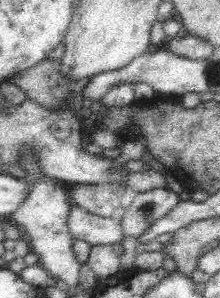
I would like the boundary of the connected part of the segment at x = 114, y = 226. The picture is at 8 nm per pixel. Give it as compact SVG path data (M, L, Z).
M74 204L68 212L66 225L74 239L84 240L91 246L121 243L124 233L117 217L96 216Z

